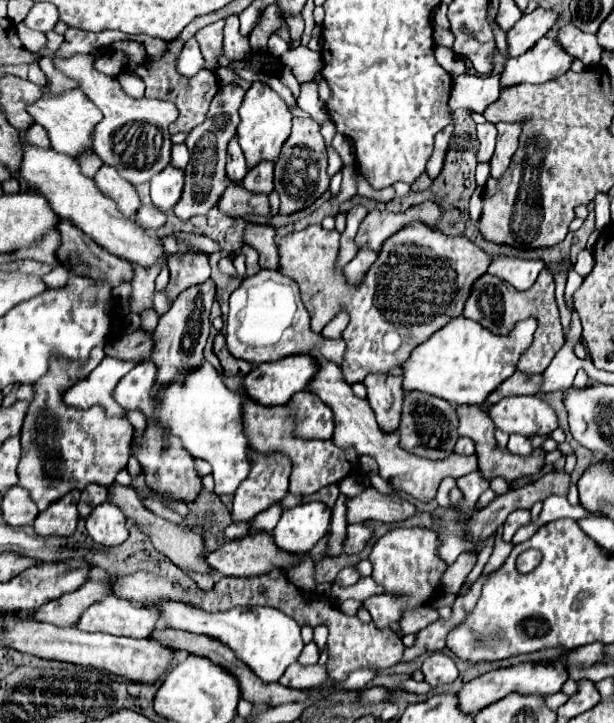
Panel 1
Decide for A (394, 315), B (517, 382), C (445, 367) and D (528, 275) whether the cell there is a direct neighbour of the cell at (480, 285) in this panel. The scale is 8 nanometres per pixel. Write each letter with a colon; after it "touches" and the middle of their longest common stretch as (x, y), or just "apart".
A: touches (470, 290)
B: touches (529, 374)
C: touches (508, 332)
D: touches (514, 286)

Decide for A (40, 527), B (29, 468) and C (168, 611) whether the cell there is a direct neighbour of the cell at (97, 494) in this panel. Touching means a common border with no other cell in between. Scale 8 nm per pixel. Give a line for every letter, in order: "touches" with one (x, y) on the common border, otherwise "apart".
A: touches (77, 503)
B: touches (96, 483)
C: apart

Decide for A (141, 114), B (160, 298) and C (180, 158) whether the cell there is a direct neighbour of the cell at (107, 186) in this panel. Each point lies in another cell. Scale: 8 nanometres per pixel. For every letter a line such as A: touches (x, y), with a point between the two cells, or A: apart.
A: touches (118, 174)
B: apart
C: apart

